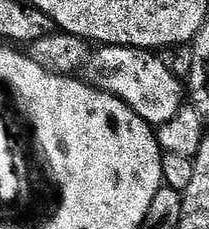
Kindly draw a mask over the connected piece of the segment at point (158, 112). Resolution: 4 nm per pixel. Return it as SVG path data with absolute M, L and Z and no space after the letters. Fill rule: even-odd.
M98 47L84 66L83 79L86 84L92 84L94 88L119 98L127 106L131 106L131 110L135 110L139 118L154 126L171 122L171 118L179 114L182 104L187 100L187 88L182 77L171 74L171 70L163 66L160 55L153 50Z

